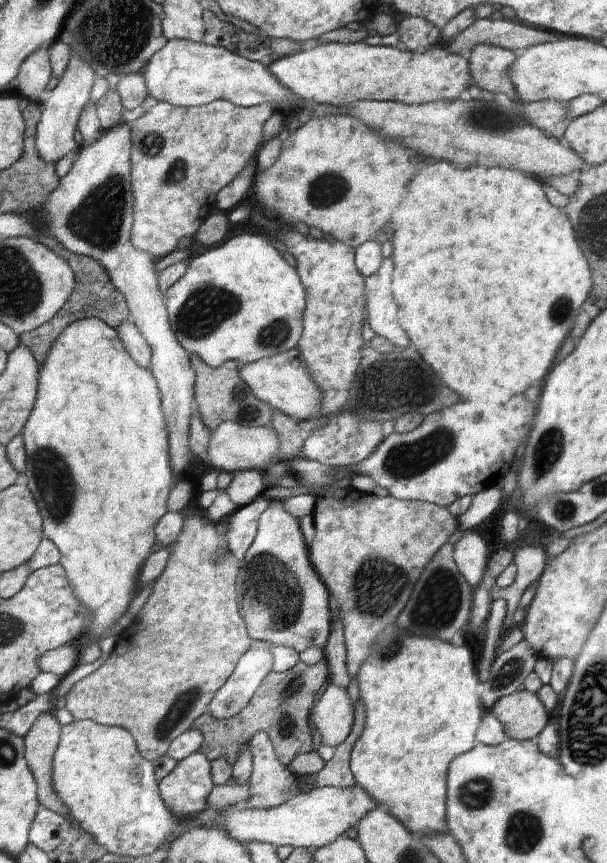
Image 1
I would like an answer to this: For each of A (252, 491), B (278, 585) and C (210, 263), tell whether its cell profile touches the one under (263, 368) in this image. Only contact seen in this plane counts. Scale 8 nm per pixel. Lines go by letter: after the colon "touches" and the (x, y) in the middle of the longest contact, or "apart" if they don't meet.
A: apart
B: apart
C: touches (268, 356)

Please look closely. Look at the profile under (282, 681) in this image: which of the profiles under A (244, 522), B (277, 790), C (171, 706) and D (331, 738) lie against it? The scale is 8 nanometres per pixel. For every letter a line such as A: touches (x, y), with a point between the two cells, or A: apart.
A: apart
B: touches (271, 743)
C: touches (198, 717)
D: touches (310, 712)

